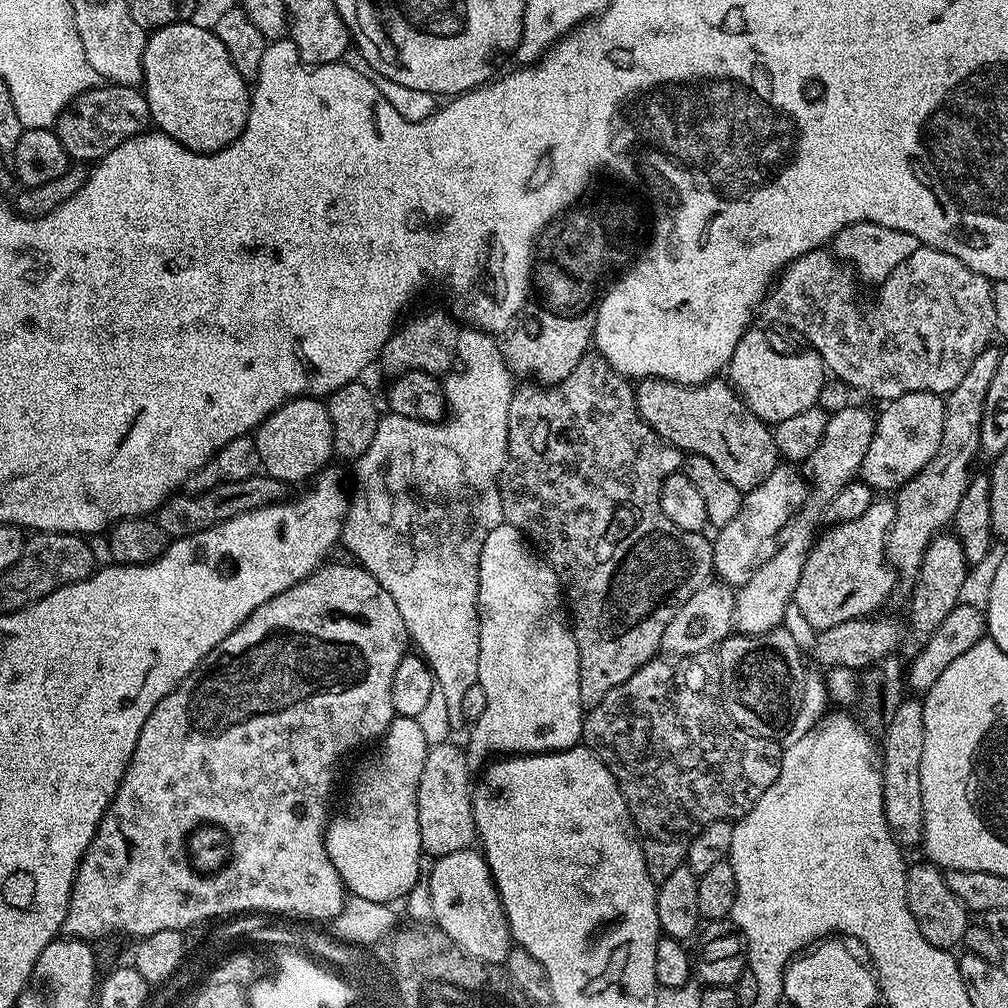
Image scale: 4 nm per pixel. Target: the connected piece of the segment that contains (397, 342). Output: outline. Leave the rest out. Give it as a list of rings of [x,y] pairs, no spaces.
[[[447,311],[445,312],[420,312],[413,320],[408,320],[405,324],[403,321],[393,331],[386,346],[382,346],[378,368],[381,368],[388,378],[395,378],[407,372],[428,372],[440,378],[453,371],[458,360],[456,351],[462,328]]]

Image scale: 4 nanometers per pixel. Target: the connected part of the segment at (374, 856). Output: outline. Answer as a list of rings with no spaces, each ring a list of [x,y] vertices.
[[[393,715],[380,746],[380,757],[356,776],[348,816],[329,819],[324,845],[334,870],[353,897],[391,905],[407,897],[419,874],[422,834],[418,830],[418,782],[430,745],[415,716]]]

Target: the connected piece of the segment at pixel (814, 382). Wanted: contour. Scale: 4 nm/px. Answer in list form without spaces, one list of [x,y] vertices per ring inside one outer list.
[[[757,326],[749,327],[738,338],[734,354],[726,369],[727,379],[736,393],[744,400],[744,405],[769,426],[774,426],[802,410],[817,407],[820,391],[824,388],[826,369],[817,352],[783,352]]]

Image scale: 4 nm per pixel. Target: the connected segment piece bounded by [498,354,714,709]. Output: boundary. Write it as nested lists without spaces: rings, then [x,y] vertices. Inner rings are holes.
[[[586,354],[578,362],[578,366],[574,366],[574,370],[570,370],[570,374],[566,374],[566,378],[562,378],[560,382],[551,386],[541,386],[536,382],[528,382],[525,388],[517,387],[512,393],[512,401],[510,402],[510,414],[508,415],[508,459],[504,462],[504,468],[500,471],[500,501],[502,502],[502,510],[504,511],[504,520],[515,526],[517,530],[523,532],[525,537],[538,549],[539,555],[548,561],[548,565],[554,570],[554,574],[560,580],[560,587],[563,595],[566,597],[567,607],[570,609],[570,623],[572,633],[576,639],[578,646],[578,658],[580,659],[580,677],[578,678],[578,694],[580,695],[580,703],[585,709],[598,706],[598,702],[602,702],[602,698],[606,698],[606,694],[610,694],[610,690],[614,690],[614,686],[622,686],[622,682],[626,682],[626,678],[630,678],[630,674],[634,674],[641,668],[643,664],[648,663],[660,652],[660,643],[662,642],[662,634],[666,634],[666,626],[670,626],[670,618],[674,618],[674,614],[678,614],[678,610],[688,601],[690,594],[697,592],[704,584],[709,583],[713,579],[714,569],[712,566],[712,540],[705,536],[703,532],[687,532],[678,526],[674,526],[674,522],[670,522],[670,518],[666,518],[666,514],[662,510],[662,502],[660,501],[660,483],[670,474],[681,471],[686,464],[686,456],[681,449],[665,442],[656,431],[651,428],[647,422],[640,416],[640,411],[636,409],[636,390],[633,381],[629,377],[618,374],[606,362],[606,358],[599,354]]]

